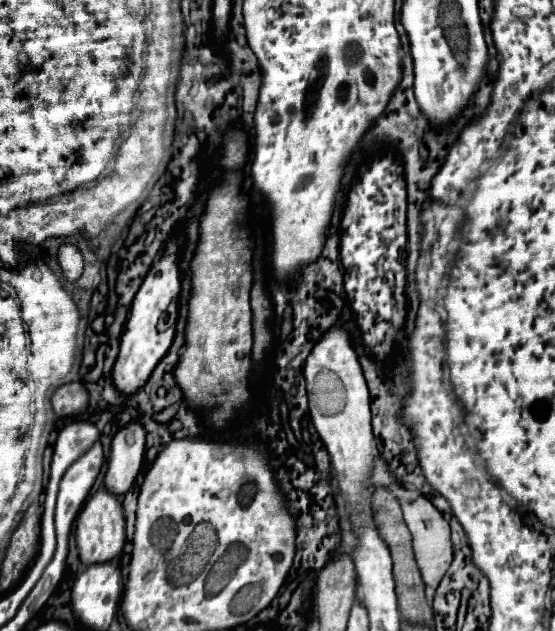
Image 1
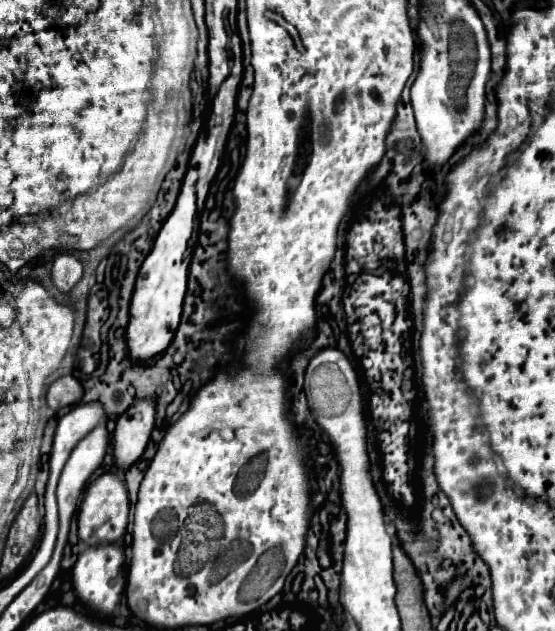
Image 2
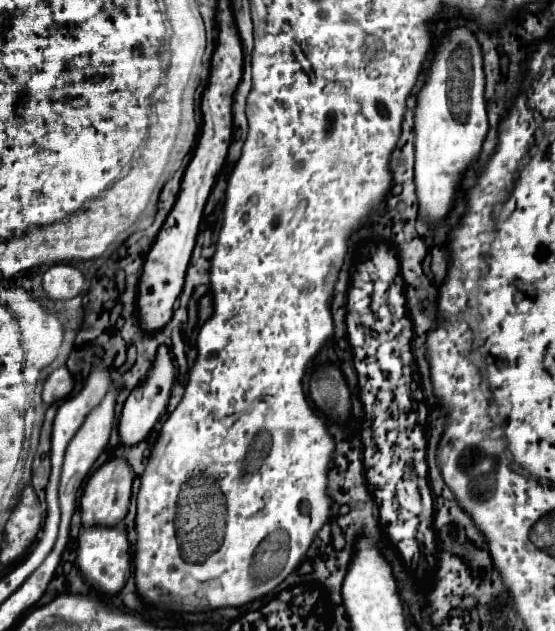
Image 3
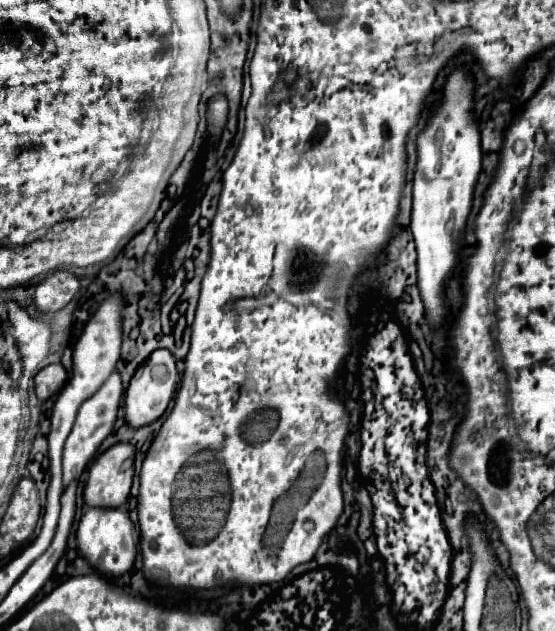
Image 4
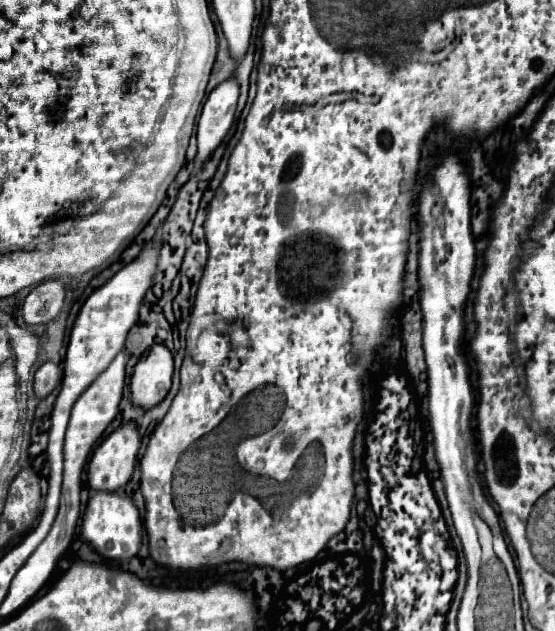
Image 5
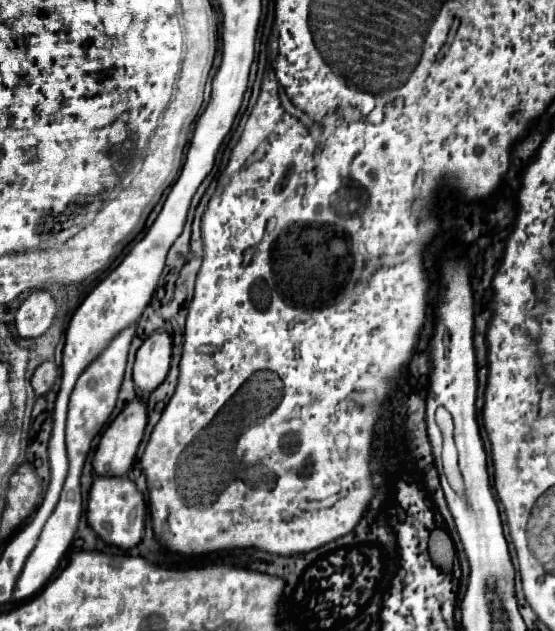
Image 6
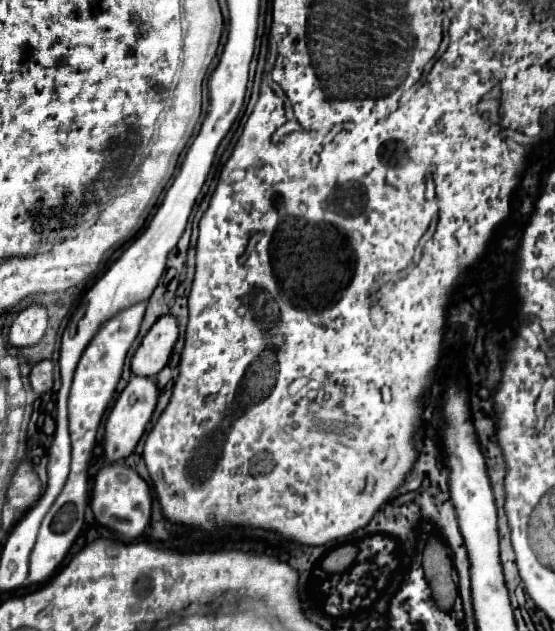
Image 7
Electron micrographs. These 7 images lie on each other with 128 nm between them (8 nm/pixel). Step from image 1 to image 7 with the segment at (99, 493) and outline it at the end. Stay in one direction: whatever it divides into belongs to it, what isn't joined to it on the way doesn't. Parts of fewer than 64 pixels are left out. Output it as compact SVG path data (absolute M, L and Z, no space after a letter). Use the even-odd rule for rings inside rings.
M132 374L130 376L126 388L116 398L116 402L114 402L114 406L112 406L110 414L108 414L108 420L106 420L104 454L106 454L106 460L108 462L124 460L128 454L134 452L140 436L146 430L146 424L152 418L152 412L156 408L158 396L160 396L160 390L158 390L158 384L156 384L154 378L150 378L150 376L138 376L138 374Z

